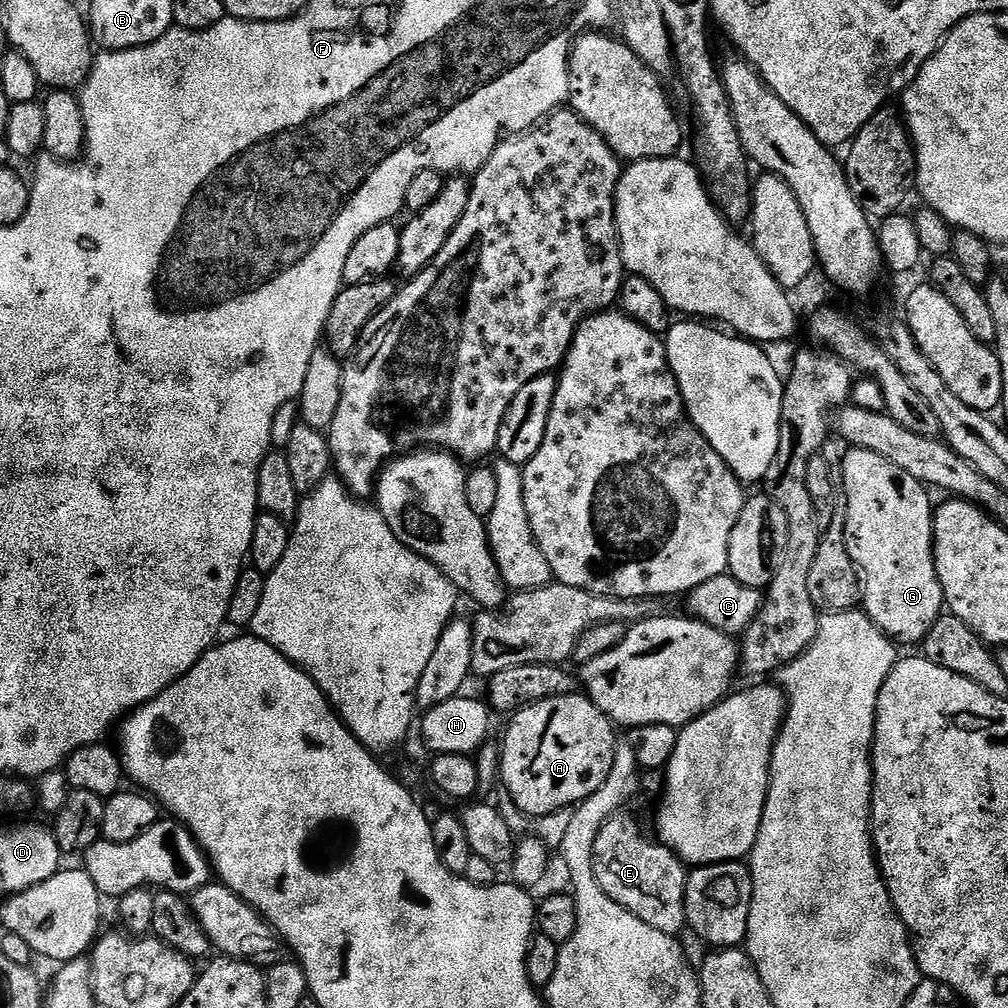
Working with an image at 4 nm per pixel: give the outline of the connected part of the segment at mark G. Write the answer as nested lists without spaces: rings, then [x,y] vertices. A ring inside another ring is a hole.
[[[849,447],[843,453],[842,467],[842,500],[848,503],[848,513],[842,516],[846,526],[846,550],[850,550],[850,558],[860,573],[862,611],[893,641],[919,645],[946,608],[942,582],[938,582],[938,570],[934,566],[934,503],[928,497],[929,489],[918,478],[906,474],[906,470],[894,466],[894,462],[886,462],[882,454],[874,454],[874,450]]]

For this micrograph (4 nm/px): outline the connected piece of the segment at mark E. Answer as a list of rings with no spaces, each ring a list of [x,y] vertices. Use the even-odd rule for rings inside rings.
[[[617,814],[602,826],[592,847],[592,869],[598,878],[598,886],[606,890],[618,906],[630,910],[646,926],[662,930],[662,934],[674,937],[685,931],[686,918],[686,865],[675,852],[672,852],[659,839],[644,836],[640,824],[628,814]]]

